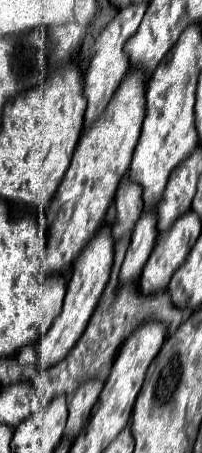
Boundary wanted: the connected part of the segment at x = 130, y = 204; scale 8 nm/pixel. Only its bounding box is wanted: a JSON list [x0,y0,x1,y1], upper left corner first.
[112,178,143,240]

